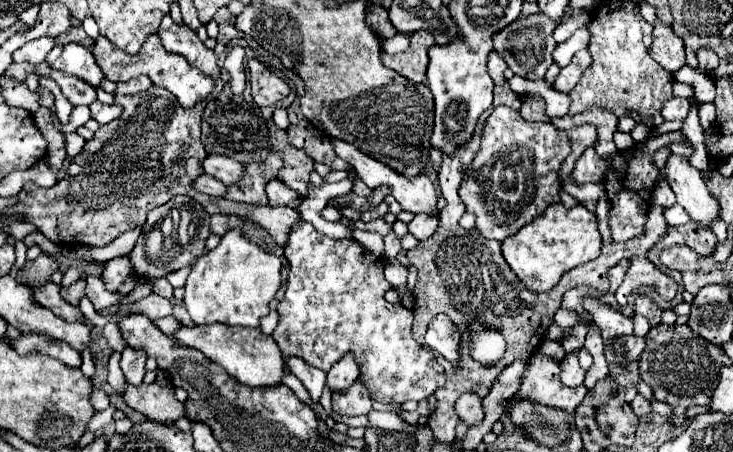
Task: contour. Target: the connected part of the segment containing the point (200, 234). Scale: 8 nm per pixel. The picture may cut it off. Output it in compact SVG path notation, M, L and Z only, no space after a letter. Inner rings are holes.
M174 196L168 204L162 204L162 208L148 212L148 220L142 230L144 232L130 254L130 262L140 276L160 278L192 264L198 256L204 254L206 238L210 234L210 214L200 202L192 200L190 196Z

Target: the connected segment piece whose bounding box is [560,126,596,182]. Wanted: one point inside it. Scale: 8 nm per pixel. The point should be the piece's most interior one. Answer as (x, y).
(585, 136)

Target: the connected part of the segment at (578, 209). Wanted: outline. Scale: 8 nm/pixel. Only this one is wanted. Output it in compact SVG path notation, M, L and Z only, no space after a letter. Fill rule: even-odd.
M560 202L550 204L540 216L536 216L530 224L526 224L516 236L510 236L502 242L502 256L508 266L516 272L516 276L526 284L532 292L546 292L554 288L560 276L584 262L594 260L600 254L602 238L598 232L596 216L584 206L574 206L566 210Z

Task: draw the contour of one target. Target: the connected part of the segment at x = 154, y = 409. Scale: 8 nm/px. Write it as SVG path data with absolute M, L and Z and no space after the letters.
M154 382L142 384L142 388L128 386L124 400L132 410L160 424L172 424L184 416L184 404L176 400L172 384L160 386Z

